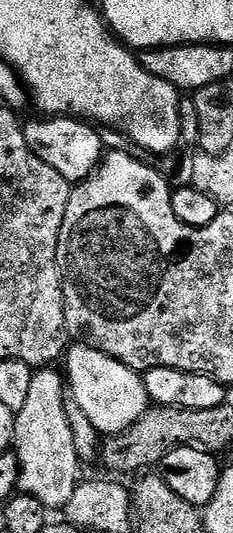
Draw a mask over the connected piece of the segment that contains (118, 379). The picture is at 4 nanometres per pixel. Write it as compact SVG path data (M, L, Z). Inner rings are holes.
M76 343L67 350L67 361L66 385L70 390L71 400L76 401L82 415L86 415L90 423L94 423L97 434L111 435L126 431L150 408L143 376L118 359L91 349L89 345Z

